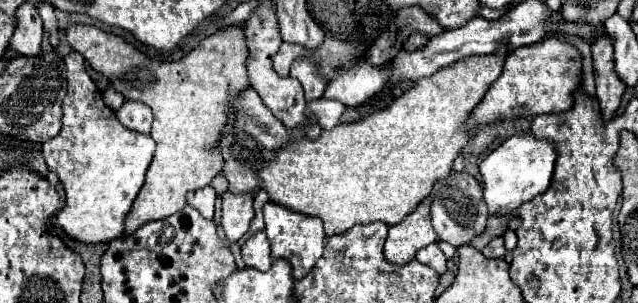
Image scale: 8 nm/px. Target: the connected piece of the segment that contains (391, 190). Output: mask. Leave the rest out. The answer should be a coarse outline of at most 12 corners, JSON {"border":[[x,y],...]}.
{"border":[[507,48],[287,144],[269,200],[399,224],[469,142]]}

